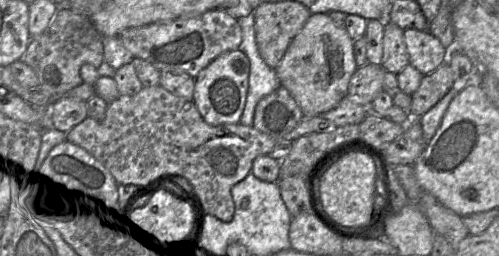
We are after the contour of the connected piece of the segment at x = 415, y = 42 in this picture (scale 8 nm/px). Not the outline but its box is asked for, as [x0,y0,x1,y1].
[404,30,447,76]

